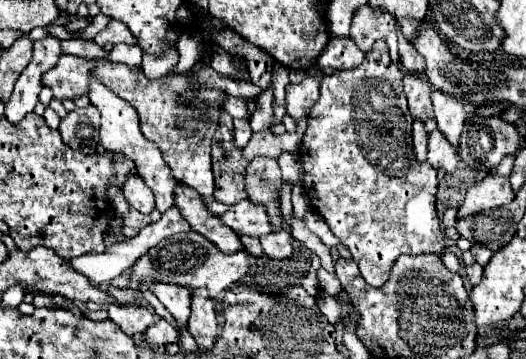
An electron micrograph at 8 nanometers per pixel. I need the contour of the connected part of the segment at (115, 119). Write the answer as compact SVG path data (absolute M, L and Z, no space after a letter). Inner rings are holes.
M90 80L90 96L88 98L90 98L90 102L102 114L102 122L100 122L100 144L106 150L110 150L110 152L124 154L126 158L130 158L136 164L136 172L140 174L140 178L144 180L144 184L154 192L156 210L158 212L166 212L170 206L174 206L174 190L176 190L178 182L172 176L172 172L166 166L166 162L162 160L162 152L158 150L158 146L152 144L150 140L146 140L144 134L140 132L136 110L126 100L122 100L120 96L116 96L112 90L104 88L96 80Z

